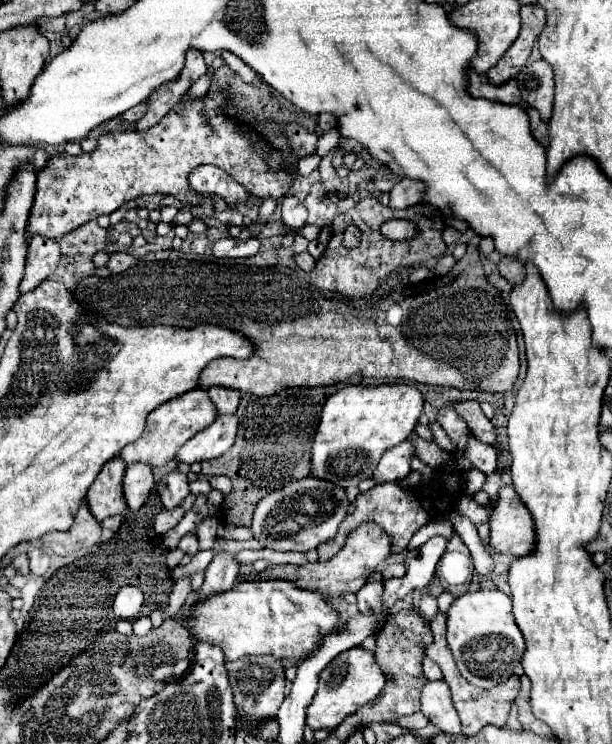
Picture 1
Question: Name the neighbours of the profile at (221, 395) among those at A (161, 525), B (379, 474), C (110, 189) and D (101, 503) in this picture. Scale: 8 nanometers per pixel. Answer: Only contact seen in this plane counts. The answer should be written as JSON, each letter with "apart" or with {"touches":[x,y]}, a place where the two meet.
{"A":"apart","B":"apart","C":"apart","D":"apart"}

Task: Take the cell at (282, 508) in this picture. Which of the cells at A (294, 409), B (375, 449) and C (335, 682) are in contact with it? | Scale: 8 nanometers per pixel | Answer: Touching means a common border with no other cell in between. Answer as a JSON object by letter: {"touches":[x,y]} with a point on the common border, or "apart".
{"A":{"touches":[272,490]},"B":{"touches":[327,481]},"C":"apart"}

